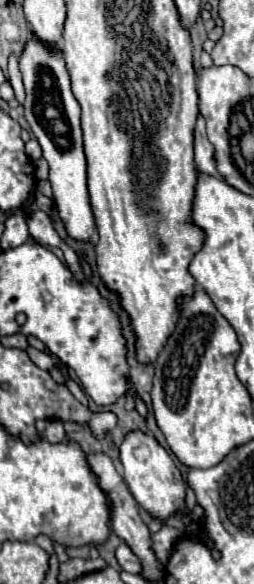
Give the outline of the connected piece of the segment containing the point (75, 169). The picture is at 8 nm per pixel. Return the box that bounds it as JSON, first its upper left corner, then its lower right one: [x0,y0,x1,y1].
[20,38,94,240]

